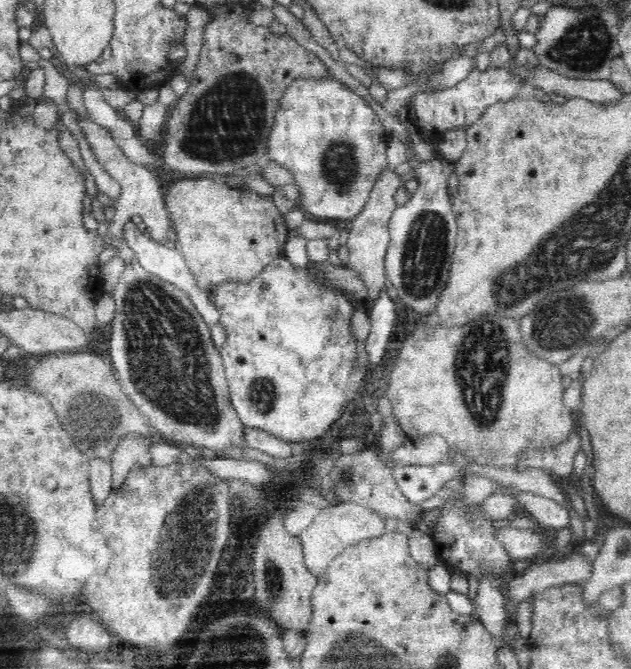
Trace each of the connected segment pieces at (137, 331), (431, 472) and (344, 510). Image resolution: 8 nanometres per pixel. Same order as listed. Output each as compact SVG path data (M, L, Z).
M137 260L125 264L116 287L112 290L111 298L115 303L115 316L113 317L112 323L110 324L110 338L109 348L110 360L112 361L112 368L116 370L116 378L120 380L120 386L122 390L126 391L130 400L137 406L139 413L144 414L149 418L149 423L153 426L160 434L162 434L163 441L174 445L178 448L184 449L188 446L201 450L206 449L212 451L217 457L224 457L224 454L230 450L230 448L244 448L246 446L246 429L247 427L241 421L237 410L231 403L231 392L229 391L229 384L227 383L227 376L225 373L225 367L221 352L218 352L214 340L210 334L210 326L206 325L206 322L201 318L194 300L190 299L190 295L180 287L170 284L157 276L154 276L151 272L148 272Z
M435 464L426 466L396 466L390 468L390 475L410 503L421 505L432 498L440 486L457 476L454 465Z
M341 501L336 506L321 509L313 518L312 524L306 526L306 530L300 534L300 545L302 545L302 559L310 574L315 577L322 574L326 566L334 560L342 551L354 546L363 540L379 537L385 532L384 517L368 507L359 504Z

